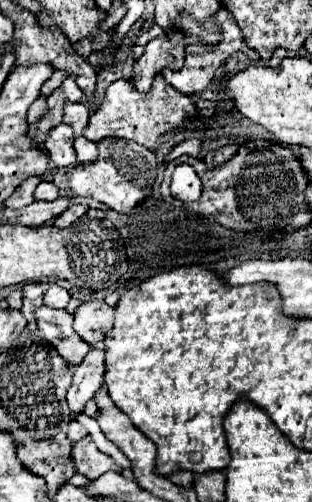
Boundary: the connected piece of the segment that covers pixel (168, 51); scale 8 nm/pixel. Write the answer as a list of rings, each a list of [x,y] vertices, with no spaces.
[[[172,28],[172,32],[164,32],[146,44],[144,54],[134,64],[134,86],[140,92],[148,92],[154,74],[158,74],[162,68],[182,68],[184,58],[186,52],[184,44],[180,44],[180,32],[176,32],[176,28]]]

